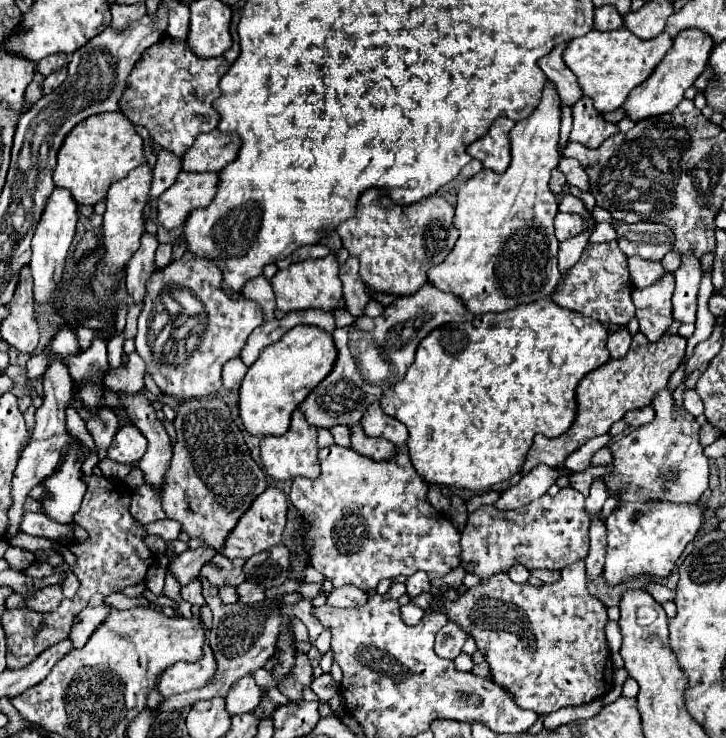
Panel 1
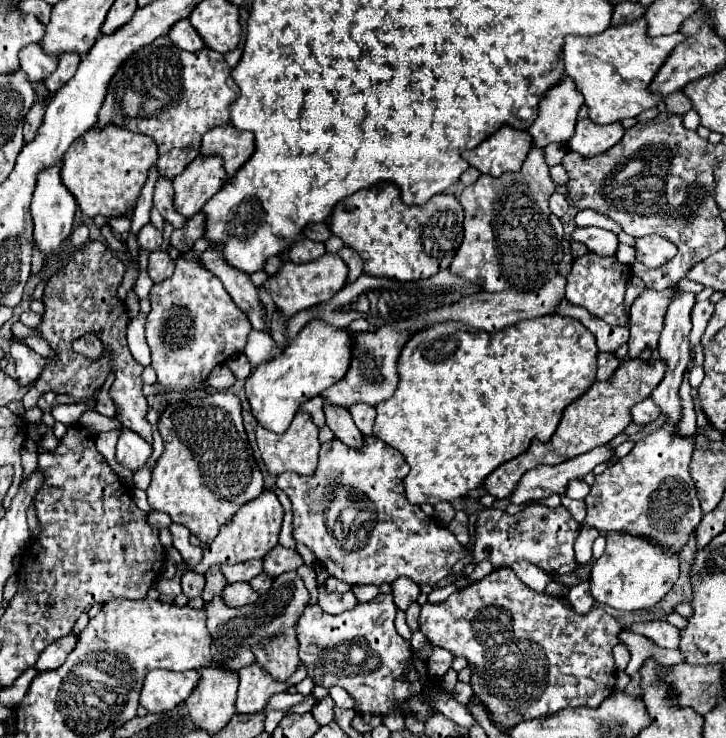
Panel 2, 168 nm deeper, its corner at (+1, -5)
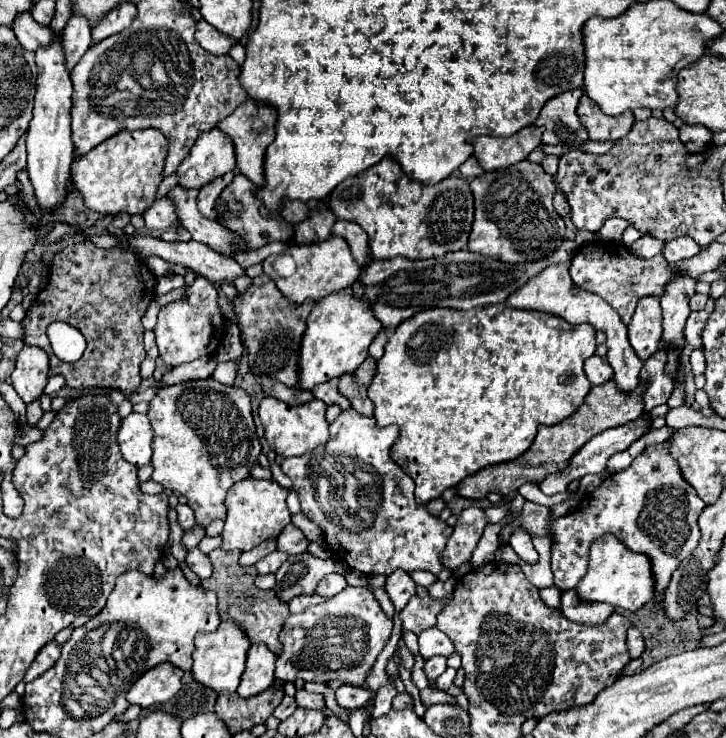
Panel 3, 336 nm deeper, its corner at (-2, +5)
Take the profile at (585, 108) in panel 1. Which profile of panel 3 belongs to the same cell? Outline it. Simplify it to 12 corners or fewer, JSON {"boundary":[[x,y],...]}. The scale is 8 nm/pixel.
{"boundary":[[588,95],[578,117],[592,141],[618,141],[634,125],[632,111],[608,117]]}

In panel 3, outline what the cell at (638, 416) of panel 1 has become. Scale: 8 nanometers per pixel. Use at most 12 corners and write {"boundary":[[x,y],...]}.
{"boundary":[[666,355],[644,361],[640,381],[646,413],[666,403],[674,379],[664,373]]}

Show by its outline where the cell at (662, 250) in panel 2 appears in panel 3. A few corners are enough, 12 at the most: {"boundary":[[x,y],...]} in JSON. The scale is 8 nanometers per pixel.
{"boundary":[[690,237],[666,243],[662,255],[670,263],[694,257],[700,245]]}

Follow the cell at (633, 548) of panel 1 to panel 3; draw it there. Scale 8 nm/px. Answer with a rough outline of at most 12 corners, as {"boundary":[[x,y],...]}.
{"boundary":[[616,537],[590,547],[582,603],[638,611],[652,599],[650,559]]}

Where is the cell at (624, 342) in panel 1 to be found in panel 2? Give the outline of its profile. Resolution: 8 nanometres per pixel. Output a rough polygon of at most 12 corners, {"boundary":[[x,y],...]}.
{"boundary":[[599,353],[597,381],[607,381],[617,367],[615,353]]}

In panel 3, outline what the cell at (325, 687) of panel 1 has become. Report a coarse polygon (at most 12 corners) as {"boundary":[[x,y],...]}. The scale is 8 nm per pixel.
{"boundary":[[285,695],[273,716],[284,721],[297,707],[295,698]]}

